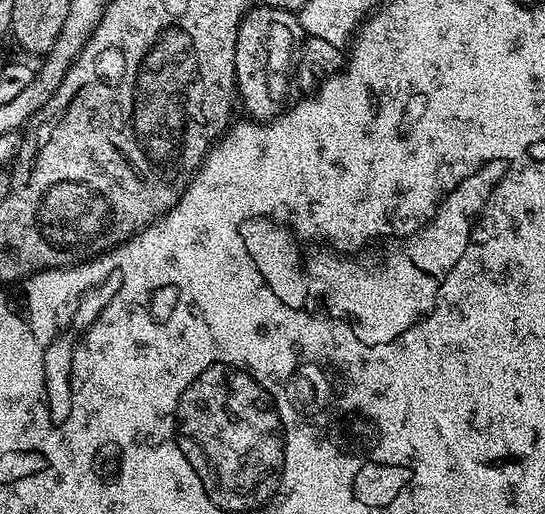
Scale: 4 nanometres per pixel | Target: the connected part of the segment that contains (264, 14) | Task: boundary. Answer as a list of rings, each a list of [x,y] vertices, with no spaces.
[[[263,3],[248,9],[238,30],[238,42],[234,50],[234,66],[236,67],[236,90],[239,103],[244,103],[245,110],[249,112],[245,113],[253,121],[275,120],[281,112],[285,111],[286,105],[289,103],[288,79],[292,76],[292,59],[295,56],[297,59],[298,49],[304,39],[305,34],[296,12],[287,12],[284,8],[271,8]]]

